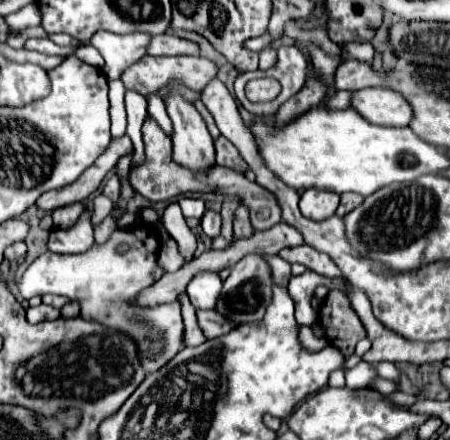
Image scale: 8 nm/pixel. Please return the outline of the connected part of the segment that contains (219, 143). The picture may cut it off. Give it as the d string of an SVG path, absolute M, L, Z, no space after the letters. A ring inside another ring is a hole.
M222 136L216 140L216 164L224 166L224 168L232 168L240 174L244 174L248 170L248 164L240 156L240 152L234 148L234 144Z

